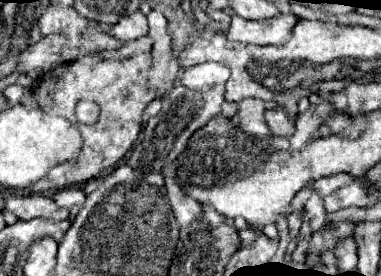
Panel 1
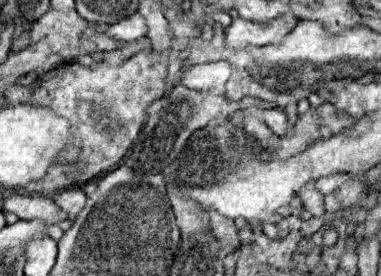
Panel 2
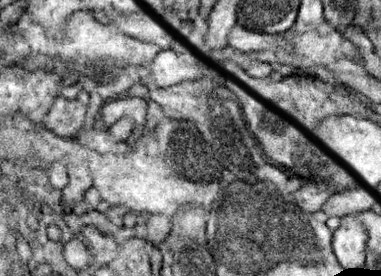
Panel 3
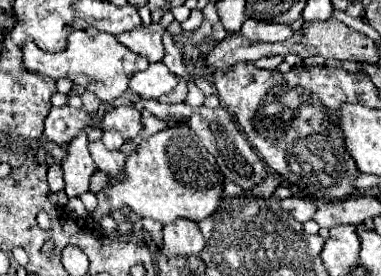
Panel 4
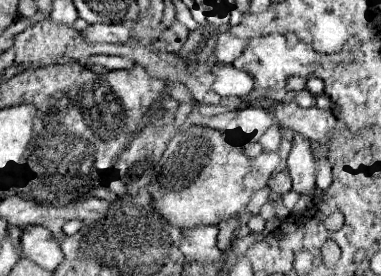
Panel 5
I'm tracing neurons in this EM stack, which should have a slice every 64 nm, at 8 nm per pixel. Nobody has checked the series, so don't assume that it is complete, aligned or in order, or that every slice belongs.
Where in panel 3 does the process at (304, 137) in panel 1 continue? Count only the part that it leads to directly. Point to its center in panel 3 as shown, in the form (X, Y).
(98, 139)

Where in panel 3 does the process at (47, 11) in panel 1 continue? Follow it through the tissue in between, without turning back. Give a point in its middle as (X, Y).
(305, 46)

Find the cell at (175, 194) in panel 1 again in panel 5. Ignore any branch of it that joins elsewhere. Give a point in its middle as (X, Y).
(198, 246)

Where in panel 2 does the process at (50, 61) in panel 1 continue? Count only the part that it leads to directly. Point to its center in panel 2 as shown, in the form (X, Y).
(17, 65)

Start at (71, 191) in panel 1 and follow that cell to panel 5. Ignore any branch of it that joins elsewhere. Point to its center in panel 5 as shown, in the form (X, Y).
(91, 210)

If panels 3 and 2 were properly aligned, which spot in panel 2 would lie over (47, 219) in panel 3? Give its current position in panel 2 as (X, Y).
(337, 223)

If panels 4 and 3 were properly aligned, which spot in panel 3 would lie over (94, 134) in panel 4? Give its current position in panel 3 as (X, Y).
(100, 127)

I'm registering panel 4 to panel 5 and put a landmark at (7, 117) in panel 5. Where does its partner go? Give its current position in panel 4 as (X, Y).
(373, 117)

